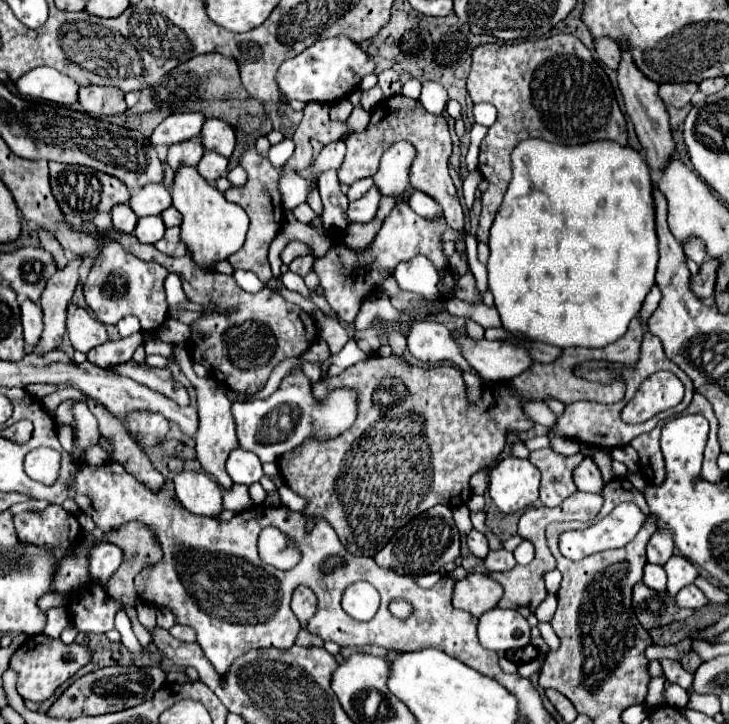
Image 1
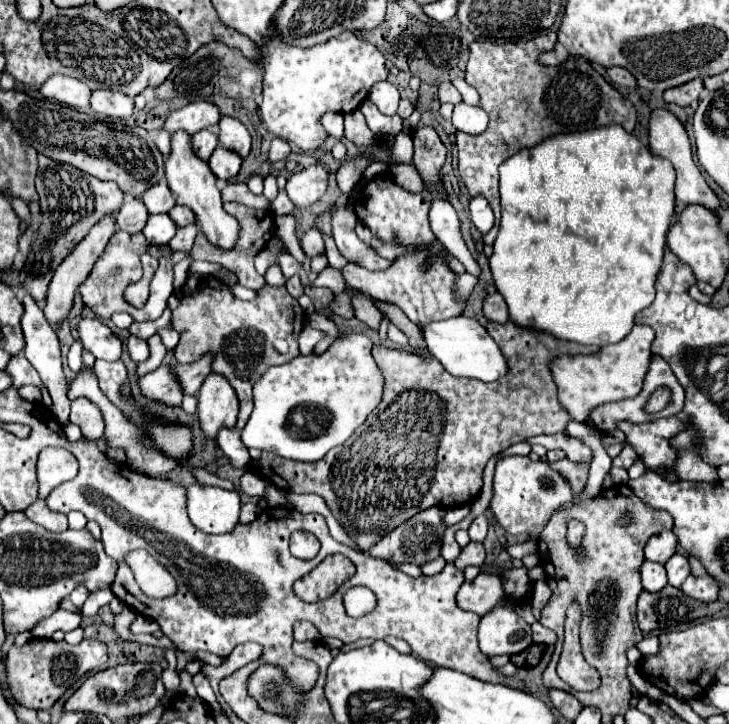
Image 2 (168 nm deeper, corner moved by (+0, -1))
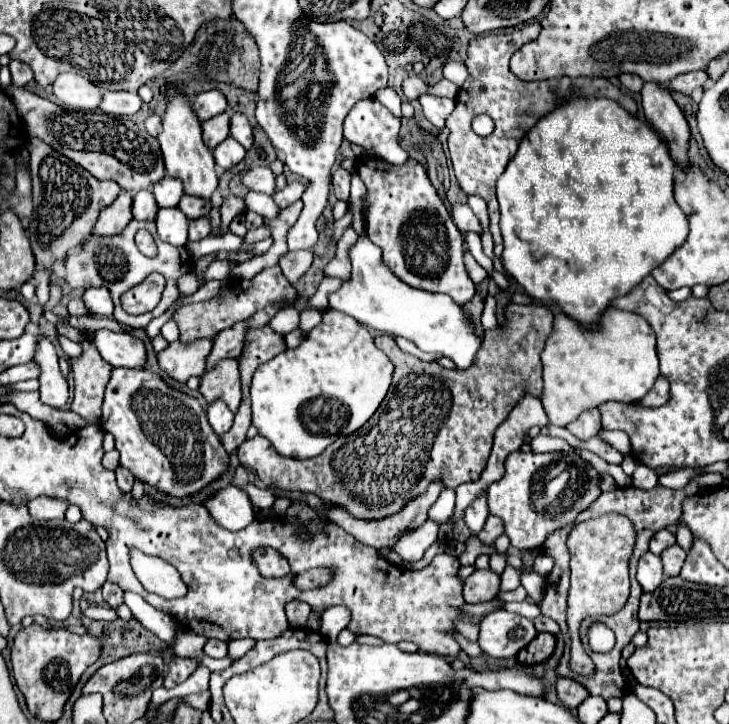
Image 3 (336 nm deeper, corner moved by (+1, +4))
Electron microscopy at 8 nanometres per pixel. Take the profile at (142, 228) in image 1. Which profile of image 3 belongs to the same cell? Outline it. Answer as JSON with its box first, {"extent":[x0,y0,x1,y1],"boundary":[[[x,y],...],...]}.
{"extent":[156,207,188,245],"boundary":[[[178,207],[160,209],[158,217],[156,217],[156,227],[158,227],[158,235],[162,241],[166,241],[170,245],[186,245],[188,217],[182,211],[178,211]]]}

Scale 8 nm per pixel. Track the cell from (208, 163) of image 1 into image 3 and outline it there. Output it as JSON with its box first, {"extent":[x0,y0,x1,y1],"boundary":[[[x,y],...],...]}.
{"extent":[214,137,244,169],"boundary":[[[228,137],[214,149],[214,159],[220,169],[230,169],[244,159],[244,153],[244,147],[234,137]]]}

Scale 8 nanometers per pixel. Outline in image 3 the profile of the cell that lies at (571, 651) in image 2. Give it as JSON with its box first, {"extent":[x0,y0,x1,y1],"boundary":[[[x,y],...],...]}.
{"extent":[568,513,636,675],"boundary":[[[610,513],[595,519],[578,523],[572,527],[568,537],[568,549],[572,555],[572,579],[570,579],[570,595],[568,595],[568,629],[572,637],[570,649],[570,669],[582,675],[590,675],[594,671],[592,659],[586,655],[580,641],[580,623],[586,617],[604,617],[618,613],[630,595],[630,579],[628,579],[628,561],[634,553],[636,529],[634,523],[618,513]]]}

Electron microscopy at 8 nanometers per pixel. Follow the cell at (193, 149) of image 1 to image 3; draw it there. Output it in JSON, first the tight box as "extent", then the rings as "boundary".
{"extent":[202,111,230,149],"boundary":[[[224,111],[224,113],[204,121],[202,131],[204,131],[204,143],[210,149],[214,149],[218,143],[222,143],[230,135],[230,115]]]}

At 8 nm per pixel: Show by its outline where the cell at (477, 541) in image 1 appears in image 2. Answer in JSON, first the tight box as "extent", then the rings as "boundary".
{"extent":[469,514,487,542],"boundary":[[[481,514],[471,522],[469,538],[471,538],[471,542],[483,542],[485,536],[487,536],[487,518]]]}

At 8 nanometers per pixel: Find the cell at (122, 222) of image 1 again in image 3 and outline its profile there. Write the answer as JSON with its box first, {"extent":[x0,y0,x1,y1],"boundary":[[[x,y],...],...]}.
{"extent":[132,191,158,221],"boundary":[[[140,191],[134,195],[134,203],[132,203],[132,215],[134,219],[144,219],[144,221],[154,221],[158,213],[158,205],[156,199],[152,195],[152,191]]]}

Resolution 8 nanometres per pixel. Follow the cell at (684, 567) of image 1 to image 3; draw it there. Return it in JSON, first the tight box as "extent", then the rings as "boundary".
{"extent":[660,545,686,577],"boundary":[[[672,545],[660,557],[662,557],[662,563],[664,563],[664,575],[666,577],[674,577],[674,575],[680,573],[680,569],[684,565],[686,551],[680,545]]]}

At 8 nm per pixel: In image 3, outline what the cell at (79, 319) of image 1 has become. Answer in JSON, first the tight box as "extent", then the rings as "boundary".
{"extent":[96,331,146,369],"boundary":[[[96,331],[96,347],[112,367],[142,369],[146,367],[146,345],[126,331]]]}

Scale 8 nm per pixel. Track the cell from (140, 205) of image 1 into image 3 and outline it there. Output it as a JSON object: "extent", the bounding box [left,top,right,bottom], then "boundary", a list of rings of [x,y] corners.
{"extent":[152,175,184,207],"boundary":[[[166,175],[160,183],[152,187],[152,193],[156,197],[158,207],[176,207],[184,195],[184,185],[180,179]]]}

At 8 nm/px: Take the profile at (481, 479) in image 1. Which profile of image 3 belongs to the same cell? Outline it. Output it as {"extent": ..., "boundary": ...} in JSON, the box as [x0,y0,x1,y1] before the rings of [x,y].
{"extent":[568,407,602,439],"boundary":[[[594,407],[590,411],[584,411],[576,421],[568,423],[568,431],[574,437],[578,437],[578,439],[590,439],[590,437],[594,437],[598,431],[602,431],[600,409]]]}

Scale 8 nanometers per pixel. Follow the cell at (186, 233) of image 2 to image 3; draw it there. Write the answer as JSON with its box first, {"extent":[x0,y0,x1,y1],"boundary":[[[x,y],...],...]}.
{"extent":[188,217,212,241],"boundary":[[[210,217],[194,219],[194,221],[190,221],[190,235],[188,235],[188,239],[190,239],[190,241],[198,241],[198,239],[202,239],[202,237],[208,237],[210,231],[212,231]]]}

